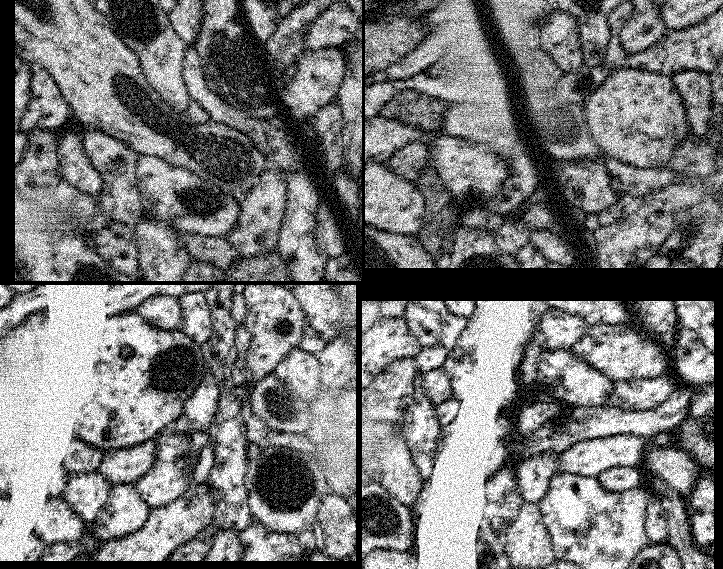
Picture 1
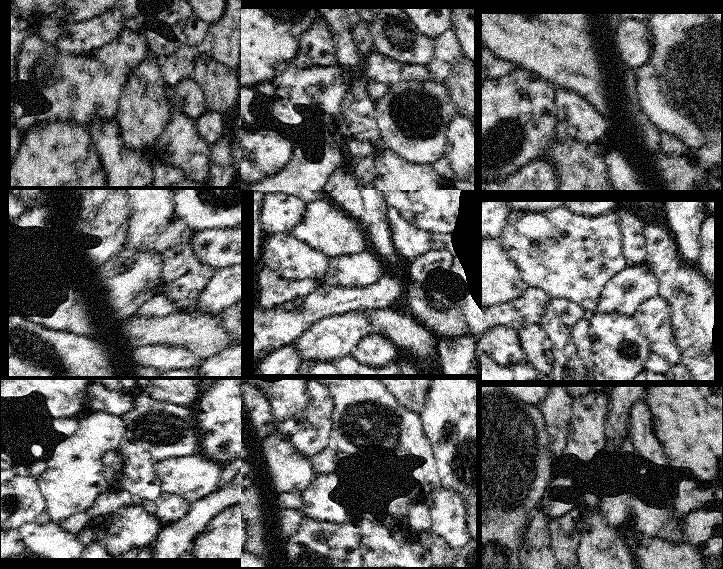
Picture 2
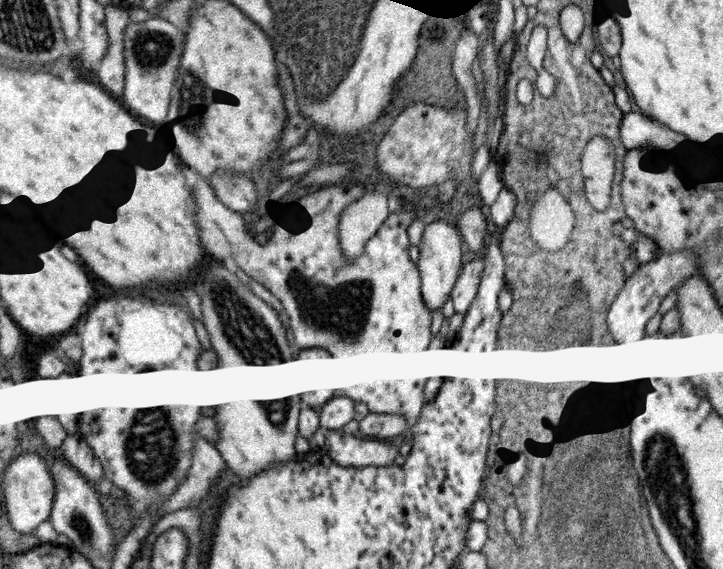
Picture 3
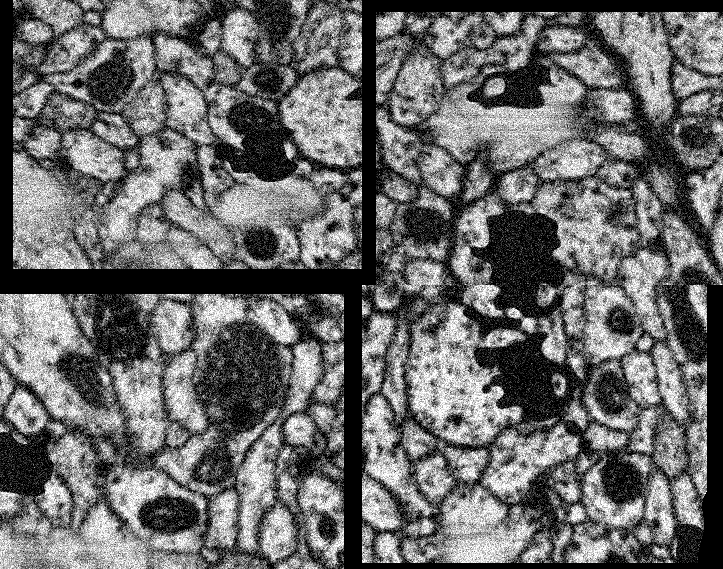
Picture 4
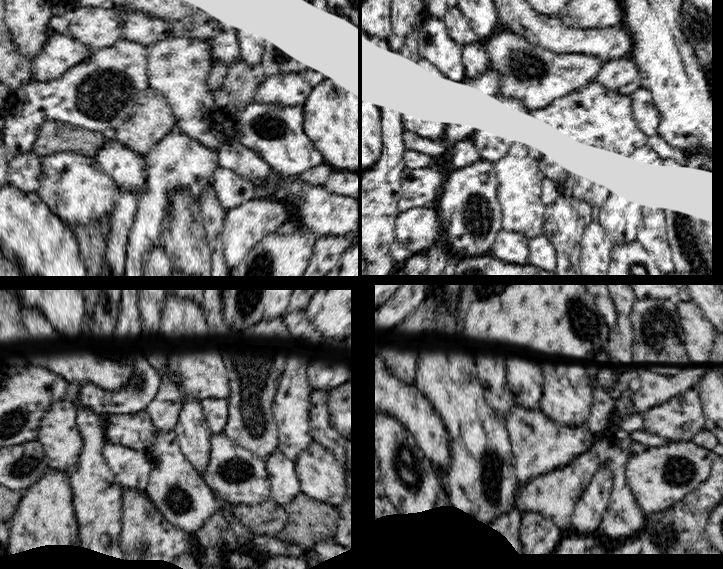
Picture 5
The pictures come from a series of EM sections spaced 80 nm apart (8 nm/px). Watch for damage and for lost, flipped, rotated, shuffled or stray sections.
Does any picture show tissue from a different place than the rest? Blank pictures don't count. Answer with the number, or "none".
3

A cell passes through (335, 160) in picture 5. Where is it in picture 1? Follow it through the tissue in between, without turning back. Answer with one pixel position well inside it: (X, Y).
(636, 116)

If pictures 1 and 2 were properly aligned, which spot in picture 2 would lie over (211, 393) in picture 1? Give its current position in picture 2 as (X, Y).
(322, 27)

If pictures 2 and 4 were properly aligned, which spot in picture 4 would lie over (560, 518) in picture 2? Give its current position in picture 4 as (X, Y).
(286, 447)

